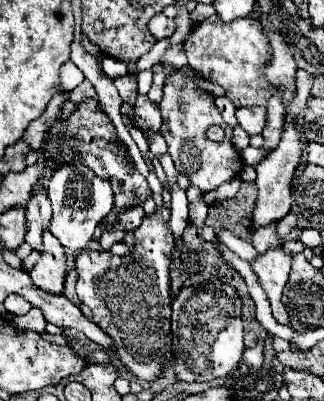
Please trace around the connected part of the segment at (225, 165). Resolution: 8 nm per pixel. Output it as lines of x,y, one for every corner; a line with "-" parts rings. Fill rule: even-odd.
183,66
177,74
173,74
165,82
163,100
159,102
159,110
163,116
161,134
167,140
169,154
175,162
175,168
189,178
191,186
197,186
201,192
209,192
237,178
243,172
243,158
231,142
233,128
223,122
217,106
213,104
213,96
195,86
193,76
195,76
195,70
191,70
189,66
-
213,124
225,130
225,138
221,142
213,142
207,138
207,128

